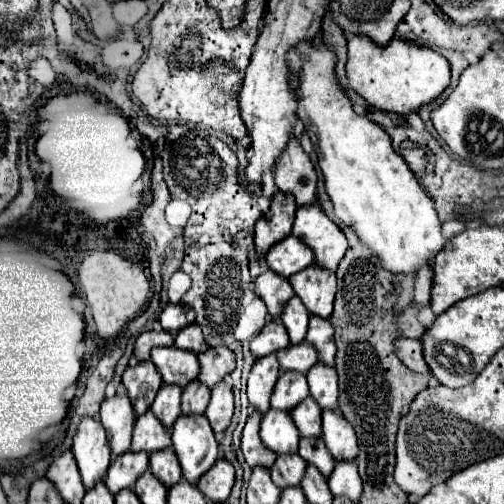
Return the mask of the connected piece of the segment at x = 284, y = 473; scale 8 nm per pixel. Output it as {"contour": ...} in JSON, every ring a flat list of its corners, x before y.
{"contour":[[279,455,275,465,271,467,271,479,277,487,297,487,305,475,307,463,299,459,299,455]]}

